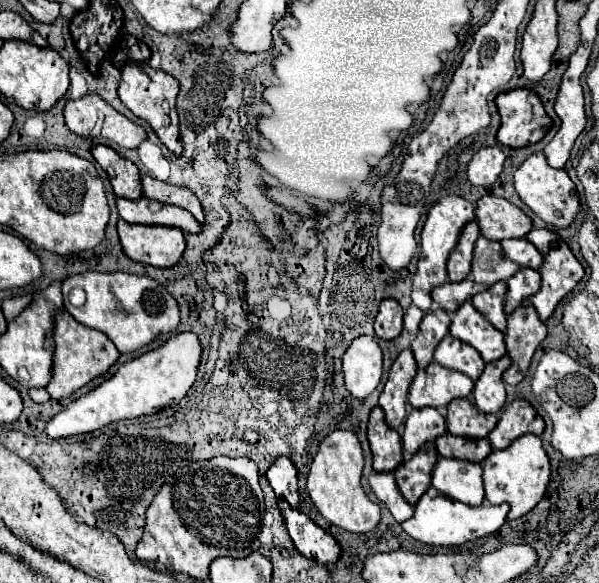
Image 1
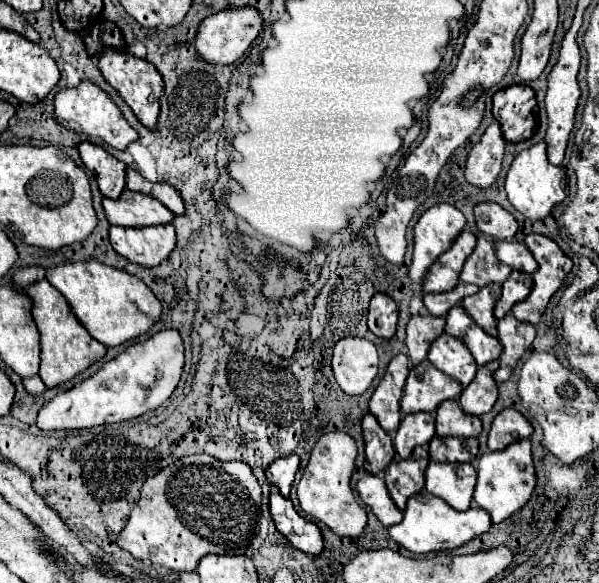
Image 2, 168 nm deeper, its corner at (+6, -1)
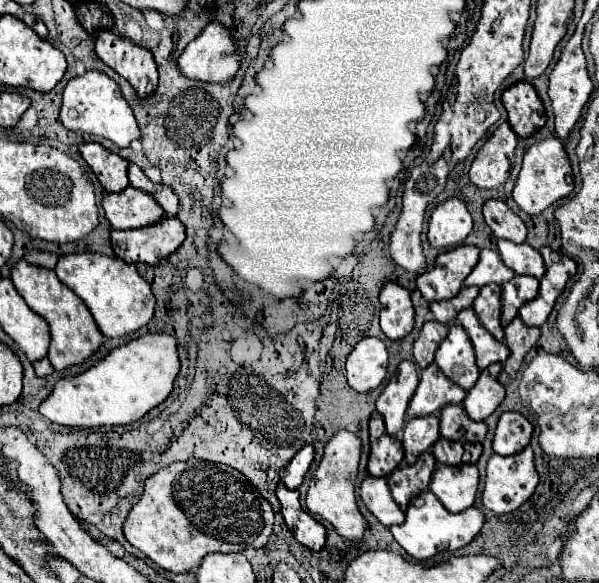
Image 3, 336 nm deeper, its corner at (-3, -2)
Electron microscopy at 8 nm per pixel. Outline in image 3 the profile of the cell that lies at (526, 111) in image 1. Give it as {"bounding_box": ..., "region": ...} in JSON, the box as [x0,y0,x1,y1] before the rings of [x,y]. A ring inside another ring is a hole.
{"bounding_box":[503,81,545,137],"region":[[[519,81],[503,93],[503,107],[509,113],[511,129],[519,137],[529,137],[545,125],[545,107],[527,81]]]}

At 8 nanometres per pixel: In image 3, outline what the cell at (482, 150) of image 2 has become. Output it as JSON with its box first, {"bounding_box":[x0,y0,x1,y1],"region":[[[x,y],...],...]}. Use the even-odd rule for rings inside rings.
{"bounding_box":[469,123,517,189],"region":[[[509,123],[499,125],[497,131],[479,149],[469,171],[471,181],[479,189],[501,187],[509,179],[511,167],[515,163],[515,145],[517,135],[509,127]]]}

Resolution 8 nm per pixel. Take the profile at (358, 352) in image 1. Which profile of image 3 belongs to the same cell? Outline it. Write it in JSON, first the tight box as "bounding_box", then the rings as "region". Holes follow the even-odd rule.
{"bounding_box":[347,337,387,393],"region":[[[377,337],[361,339],[347,357],[347,381],[349,387],[367,393],[387,375],[387,347]]]}

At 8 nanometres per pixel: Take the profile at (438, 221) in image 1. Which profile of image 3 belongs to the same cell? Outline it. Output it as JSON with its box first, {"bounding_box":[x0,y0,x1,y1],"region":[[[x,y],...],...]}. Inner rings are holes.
{"bounding_box":[427,197,473,249],"region":[[[453,197],[433,209],[427,237],[431,247],[445,249],[463,243],[465,237],[471,233],[471,229],[473,229],[473,219],[465,203]]]}

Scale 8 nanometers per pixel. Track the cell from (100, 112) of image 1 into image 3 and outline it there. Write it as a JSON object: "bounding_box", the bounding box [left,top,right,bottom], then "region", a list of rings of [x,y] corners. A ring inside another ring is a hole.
{"bounding_box":[61,69,141,147],"region":[[[91,69],[81,77],[69,79],[69,83],[65,85],[65,91],[63,91],[61,121],[71,131],[83,131],[83,133],[99,135],[99,137],[111,139],[119,147],[129,147],[131,141],[141,137],[137,121],[131,113],[129,103],[123,99],[119,85],[97,69]]]}

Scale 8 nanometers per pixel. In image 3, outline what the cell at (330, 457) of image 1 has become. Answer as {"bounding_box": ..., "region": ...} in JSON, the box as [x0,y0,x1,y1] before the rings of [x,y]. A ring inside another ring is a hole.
{"bounding_box":[305,431,367,541],"region":[[[351,431],[335,433],[325,445],[325,455],[309,483],[309,493],[305,499],[309,513],[329,521],[341,537],[351,541],[361,539],[363,531],[367,529],[367,521],[359,513],[357,499],[355,499],[355,477],[359,467],[359,455],[361,455],[361,441],[357,435],[353,435]]]}

